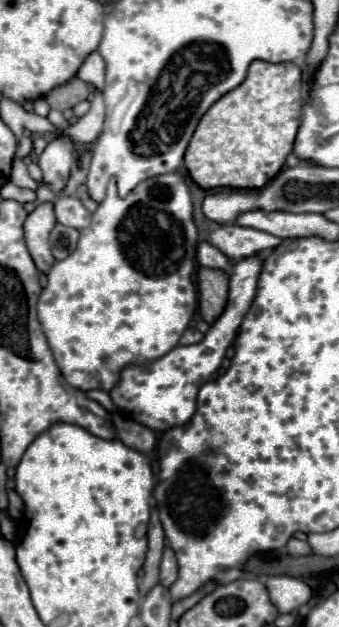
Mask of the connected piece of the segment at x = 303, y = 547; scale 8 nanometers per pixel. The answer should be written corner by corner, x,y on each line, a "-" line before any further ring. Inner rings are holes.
291,538
291,540
287,542
287,552
289,552
291,556
307,556
307,554
311,554
311,546
309,546
307,542
303,542
303,540

